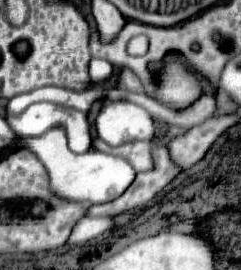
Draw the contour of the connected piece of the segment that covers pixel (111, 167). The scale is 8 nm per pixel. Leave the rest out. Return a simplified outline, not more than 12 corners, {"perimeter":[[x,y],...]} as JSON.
{"perimeter":[[62,128],[42,134],[50,190],[110,202],[136,176],[122,156],[72,152]]}

